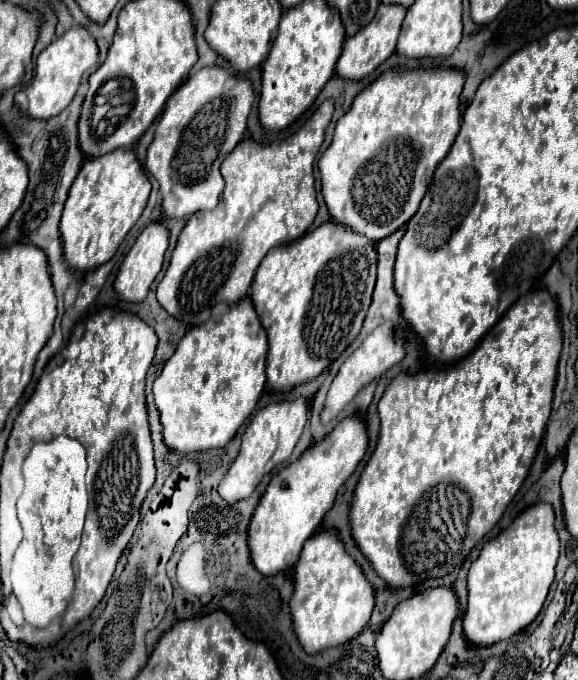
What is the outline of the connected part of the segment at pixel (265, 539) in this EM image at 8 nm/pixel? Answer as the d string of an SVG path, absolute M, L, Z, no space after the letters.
M356 415L346 417L324 441L308 447L298 461L272 477L248 525L250 559L262 575L276 575L294 567L304 541L320 527L322 517L334 505L340 485L354 473L366 447L366 425Z

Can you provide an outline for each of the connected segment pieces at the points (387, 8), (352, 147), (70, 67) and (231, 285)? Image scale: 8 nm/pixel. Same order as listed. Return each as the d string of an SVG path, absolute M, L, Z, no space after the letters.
M382 3L376 11L374 21L370 25L366 25L366 29L360 29L354 37L348 37L344 41L342 55L336 63L336 77L350 79L350 81L360 81L362 77L370 75L380 63L384 63L396 51L396 41L398 41L398 35L400 35L404 15L406 15L404 7Z
M390 69L358 93L350 111L338 119L334 139L318 161L324 201L334 223L342 223L378 243L416 213L438 163L446 157L460 131L458 97L462 87L464 75L458 69Z
M84 27L68 29L62 37L52 41L38 55L36 71L34 71L30 85L26 85L22 91L16 93L14 103L16 103L18 111L22 115L28 115L32 119L42 119L42 121L56 117L74 99L84 71L94 67L96 61L98 61L98 45L96 45L94 37Z
M324 101L318 111L302 125L302 129L296 131L290 139L272 145L258 145L252 139L244 139L238 143L238 149L234 149L234 153L230 153L230 157L222 161L222 177L226 183L222 191L222 203L210 213L194 213L194 217L188 219L178 237L178 245L172 251L170 267L158 283L158 303L172 317L184 321L188 327L194 327L210 319L214 305L234 305L242 301L248 295L252 277L264 255L272 247L292 243L308 231L318 211L314 189L314 159L322 147L324 131L330 123L332 113L332 101Z

